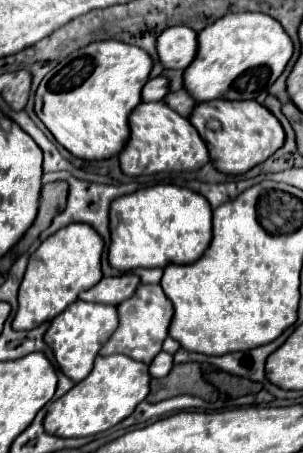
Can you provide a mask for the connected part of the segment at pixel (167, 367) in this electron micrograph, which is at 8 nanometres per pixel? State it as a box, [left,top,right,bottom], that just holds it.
[150,352,174,378]

